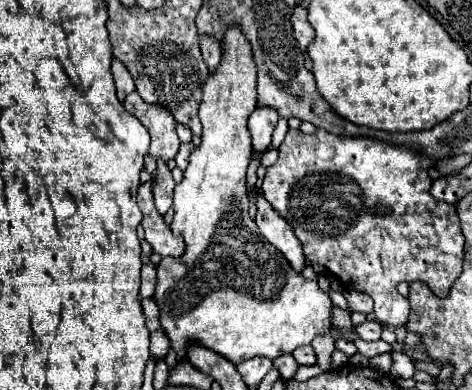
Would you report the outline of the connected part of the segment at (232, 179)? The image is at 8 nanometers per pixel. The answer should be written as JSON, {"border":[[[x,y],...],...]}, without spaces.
{"border":[[[238,25],[228,27],[222,41],[222,61],[204,81],[202,89],[202,143],[192,151],[190,165],[184,171],[184,179],[174,189],[176,215],[172,221],[172,231],[184,237],[186,251],[178,259],[160,261],[154,299],[160,307],[162,329],[170,337],[172,349],[176,349],[178,357],[186,355],[186,345],[190,341],[198,341],[238,365],[256,355],[276,359],[284,353],[292,353],[302,345],[310,345],[314,337],[326,335],[332,329],[334,305],[328,293],[318,287],[316,279],[304,279],[302,273],[296,273],[274,245],[260,237],[254,219],[248,217],[250,199],[246,195],[246,167],[252,159],[248,117],[258,103],[258,69],[252,55],[252,45],[248,43]]]}

